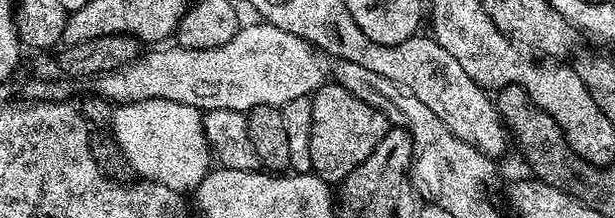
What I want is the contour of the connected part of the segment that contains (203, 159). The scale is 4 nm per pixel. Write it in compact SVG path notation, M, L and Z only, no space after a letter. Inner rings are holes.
M144 99L118 105L114 113L114 137L139 178L155 181L183 195L197 190L212 168L210 144L204 135L202 113L168 99Z

